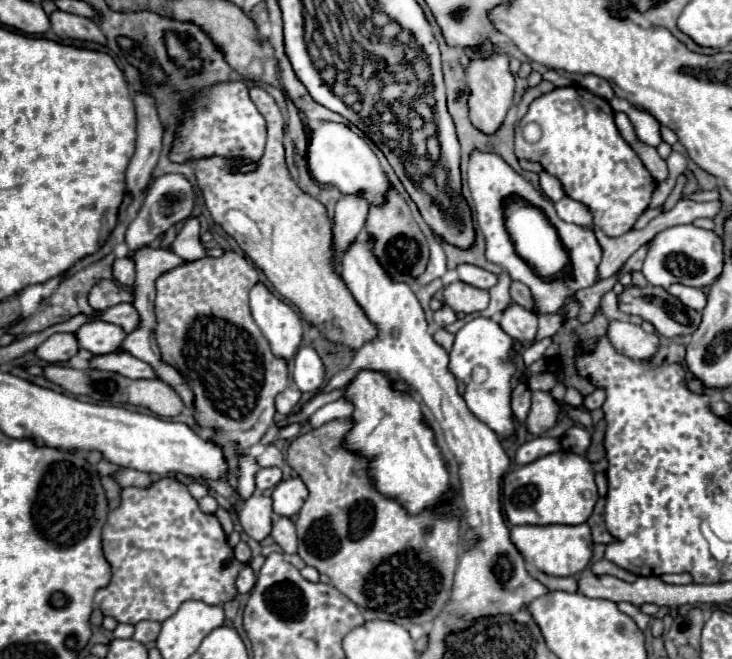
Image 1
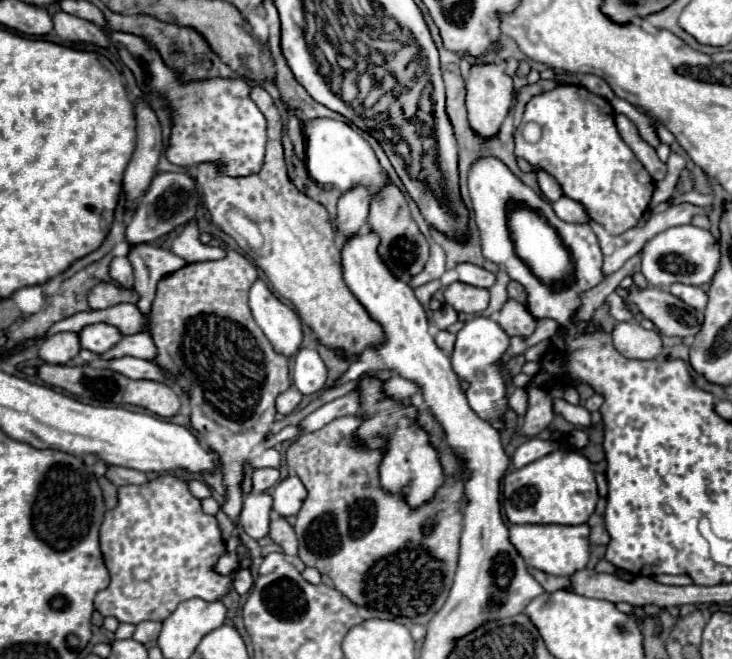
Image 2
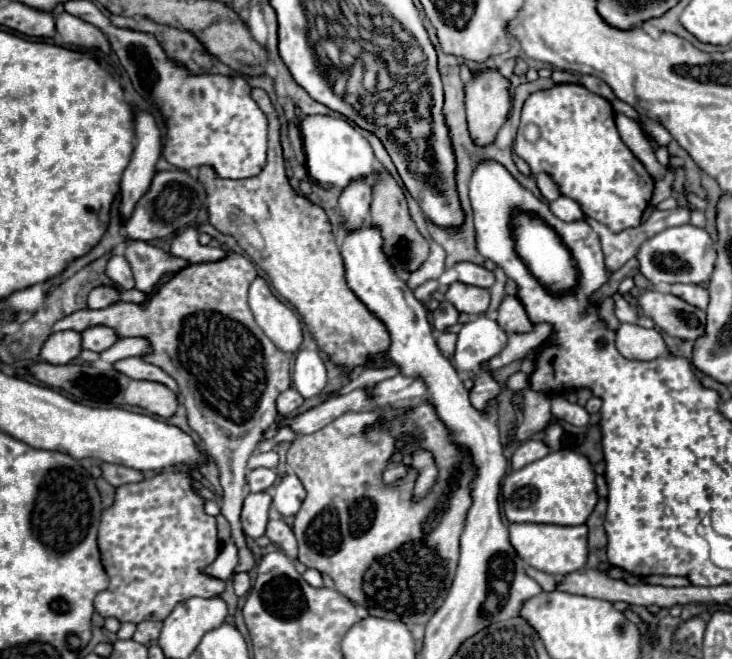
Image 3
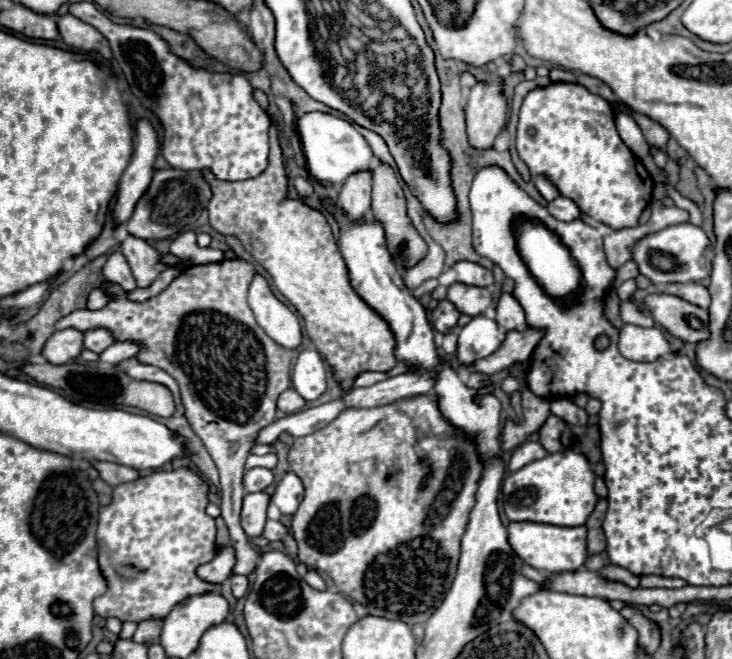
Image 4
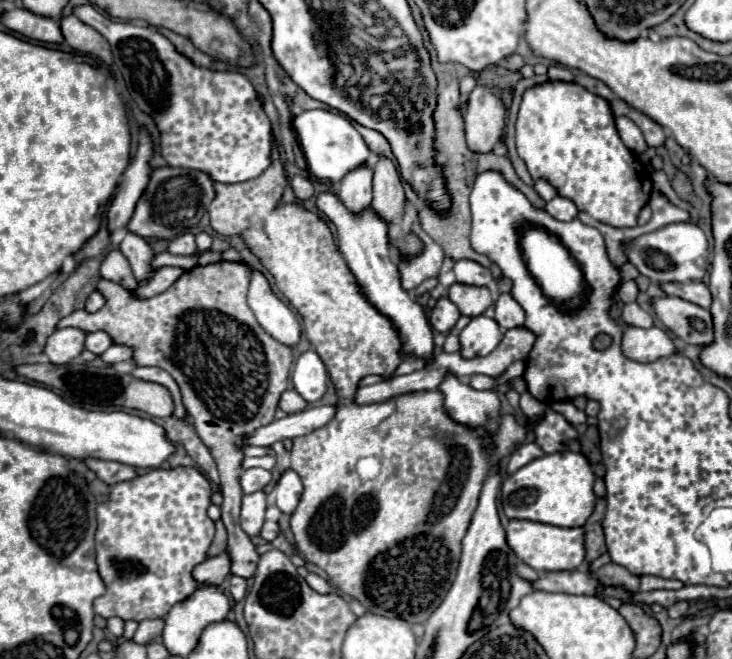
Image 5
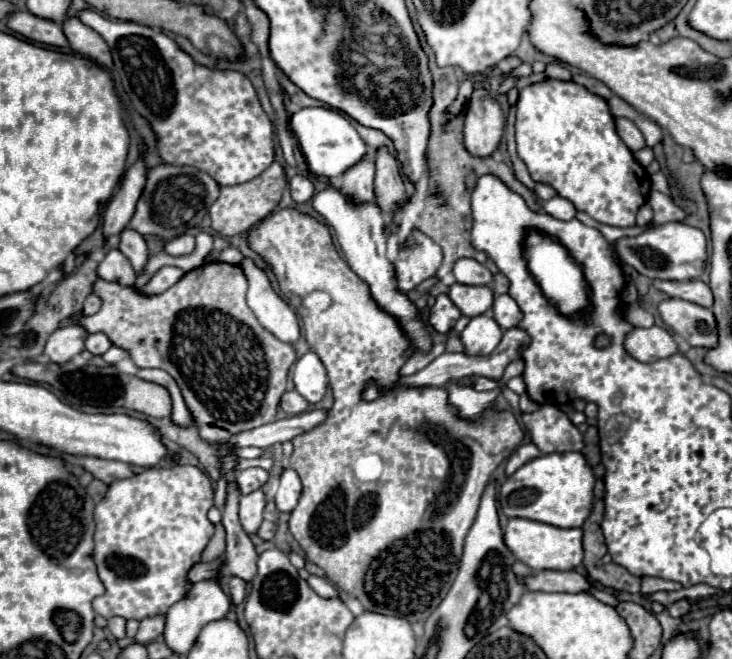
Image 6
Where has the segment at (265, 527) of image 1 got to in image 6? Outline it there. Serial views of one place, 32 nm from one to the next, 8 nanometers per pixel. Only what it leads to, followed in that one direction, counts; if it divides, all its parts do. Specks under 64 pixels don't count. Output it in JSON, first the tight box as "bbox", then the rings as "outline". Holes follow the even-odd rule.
{"bbox":[240,490,264,534],"outline":[[[254,490],[246,496],[240,496],[240,524],[248,534],[254,534],[262,522],[262,514],[264,514],[264,492],[262,490]]]}

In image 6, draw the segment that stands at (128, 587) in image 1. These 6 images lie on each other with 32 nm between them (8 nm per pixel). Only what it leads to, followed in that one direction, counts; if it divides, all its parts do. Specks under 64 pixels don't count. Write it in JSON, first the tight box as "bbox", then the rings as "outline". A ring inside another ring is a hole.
{"bbox":[94,466,214,620],"outline":[[[172,466],[172,468],[146,468],[124,480],[114,480],[108,486],[106,496],[94,508],[94,562],[98,576],[106,592],[94,598],[94,612],[112,618],[122,616],[126,620],[142,620],[154,614],[166,614],[166,610],[186,594],[186,574],[200,560],[202,550],[214,534],[214,526],[206,518],[206,512],[214,506],[214,490],[210,478],[196,466]]]}

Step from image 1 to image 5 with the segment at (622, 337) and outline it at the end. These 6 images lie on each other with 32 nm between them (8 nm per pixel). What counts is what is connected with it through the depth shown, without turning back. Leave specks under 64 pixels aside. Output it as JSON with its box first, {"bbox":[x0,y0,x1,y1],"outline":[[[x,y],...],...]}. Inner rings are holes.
{"bbox":[622,326,676,362],"outline":[[[628,326],[622,338],[622,352],[636,362],[654,362],[676,352],[672,338],[658,326],[648,330]]]}

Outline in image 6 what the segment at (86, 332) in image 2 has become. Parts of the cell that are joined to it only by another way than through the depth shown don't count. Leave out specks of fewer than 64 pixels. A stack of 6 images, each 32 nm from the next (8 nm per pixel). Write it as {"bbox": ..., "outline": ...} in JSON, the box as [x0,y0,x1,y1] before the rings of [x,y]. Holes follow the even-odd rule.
{"bbox":[86,332,112,356],"outline":[[[100,332],[98,334],[88,334],[88,338],[86,338],[86,350],[92,352],[92,354],[98,354],[98,356],[102,356],[110,346],[112,346],[112,342]]]}

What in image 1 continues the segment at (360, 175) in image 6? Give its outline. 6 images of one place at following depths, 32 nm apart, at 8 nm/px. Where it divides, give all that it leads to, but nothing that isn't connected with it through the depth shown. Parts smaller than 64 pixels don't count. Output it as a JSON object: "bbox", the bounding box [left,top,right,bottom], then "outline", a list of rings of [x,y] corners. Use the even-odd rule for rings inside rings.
{"bbox":[334,194,368,256],"outline":[[[348,194],[338,200],[334,216],[334,246],[338,250],[338,256],[342,256],[348,244],[360,236],[366,224],[366,216],[368,212],[364,196]]]}

